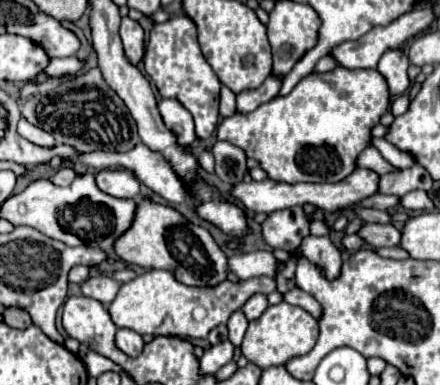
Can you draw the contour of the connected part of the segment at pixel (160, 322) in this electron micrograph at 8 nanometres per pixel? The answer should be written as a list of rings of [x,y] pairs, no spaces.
[[[154,269],[138,275],[130,283],[124,283],[108,311],[116,327],[128,327],[140,335],[148,333],[206,339],[214,327],[226,323],[228,317],[238,311],[252,295],[268,295],[272,291],[276,291],[274,277],[252,277],[246,281],[224,279],[224,283],[218,283],[216,287],[188,287],[176,281],[172,271]]]

